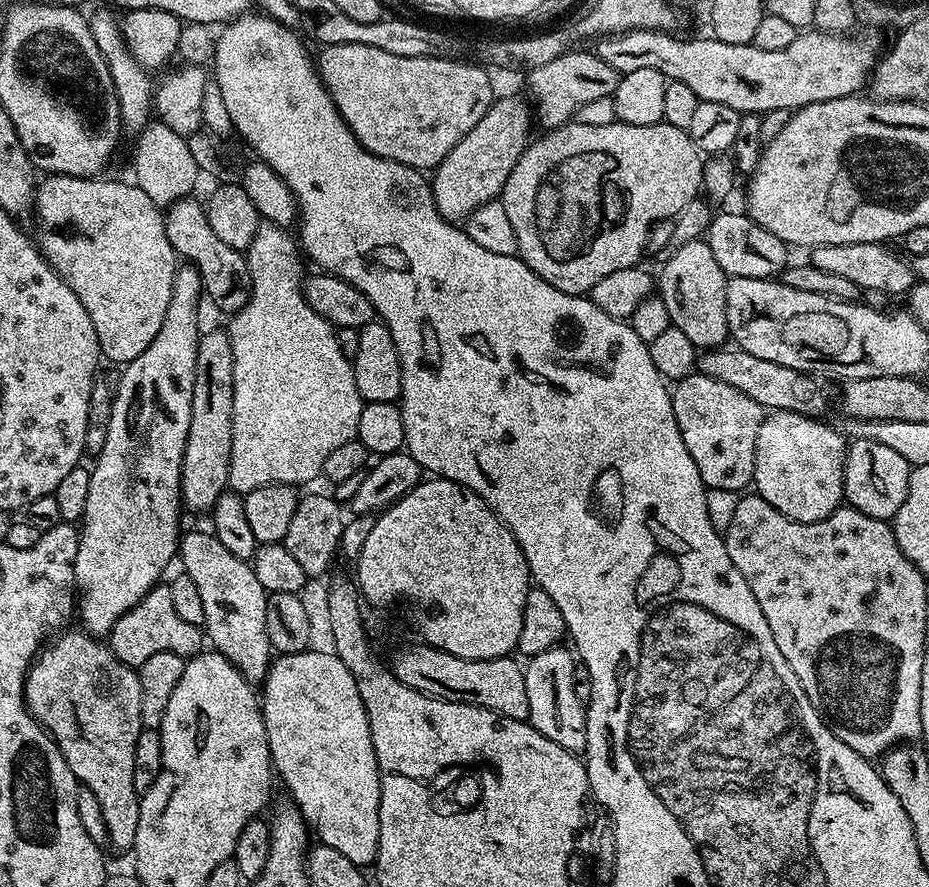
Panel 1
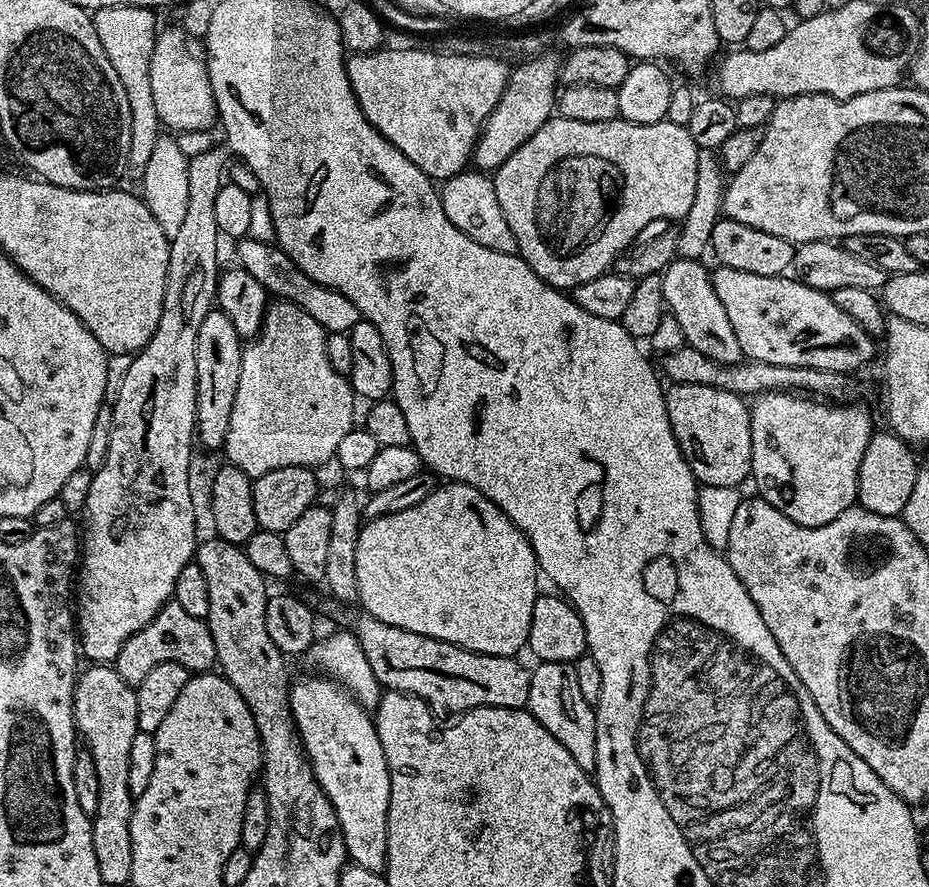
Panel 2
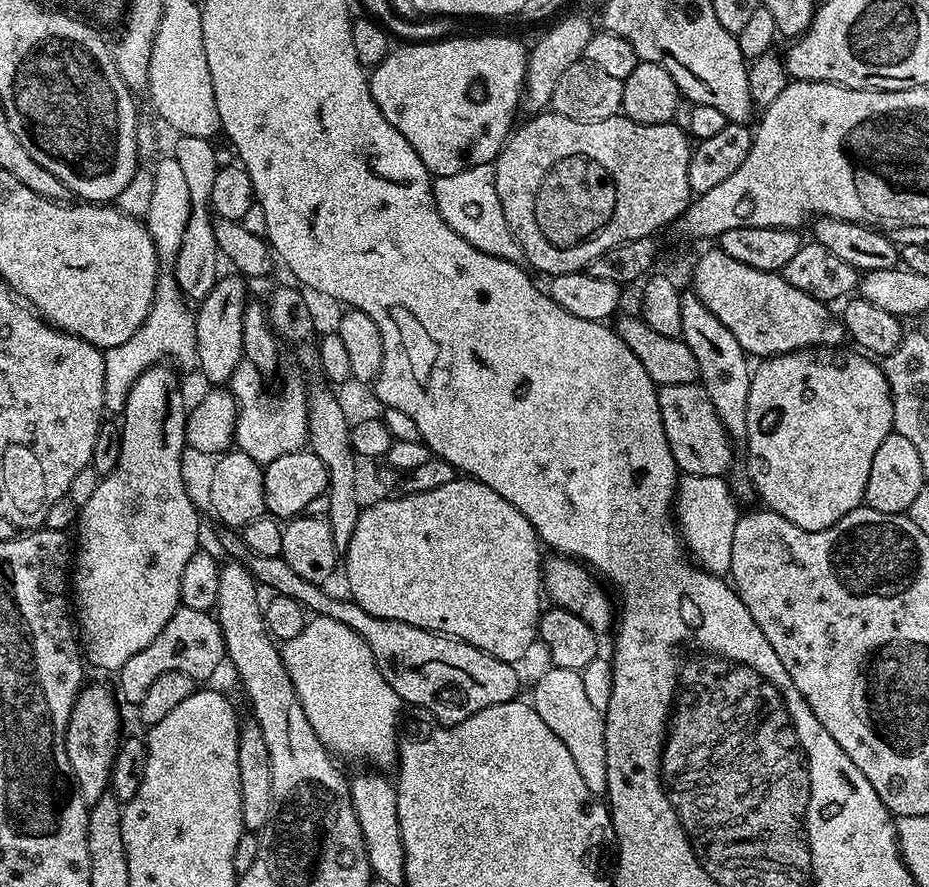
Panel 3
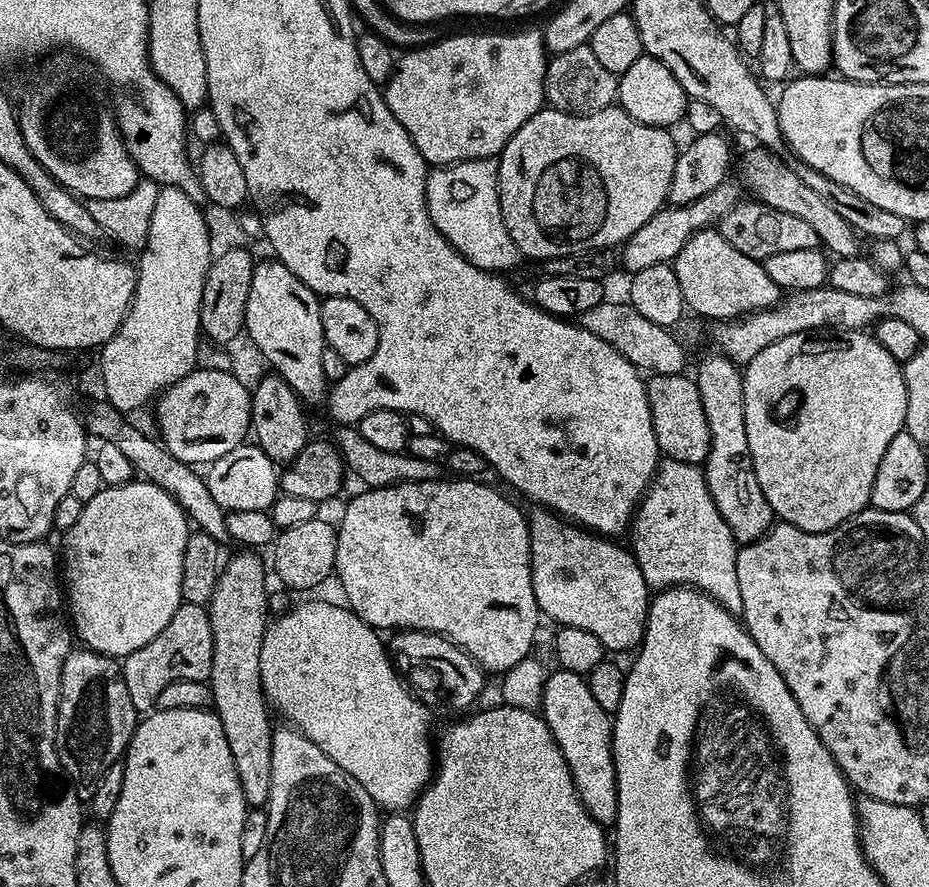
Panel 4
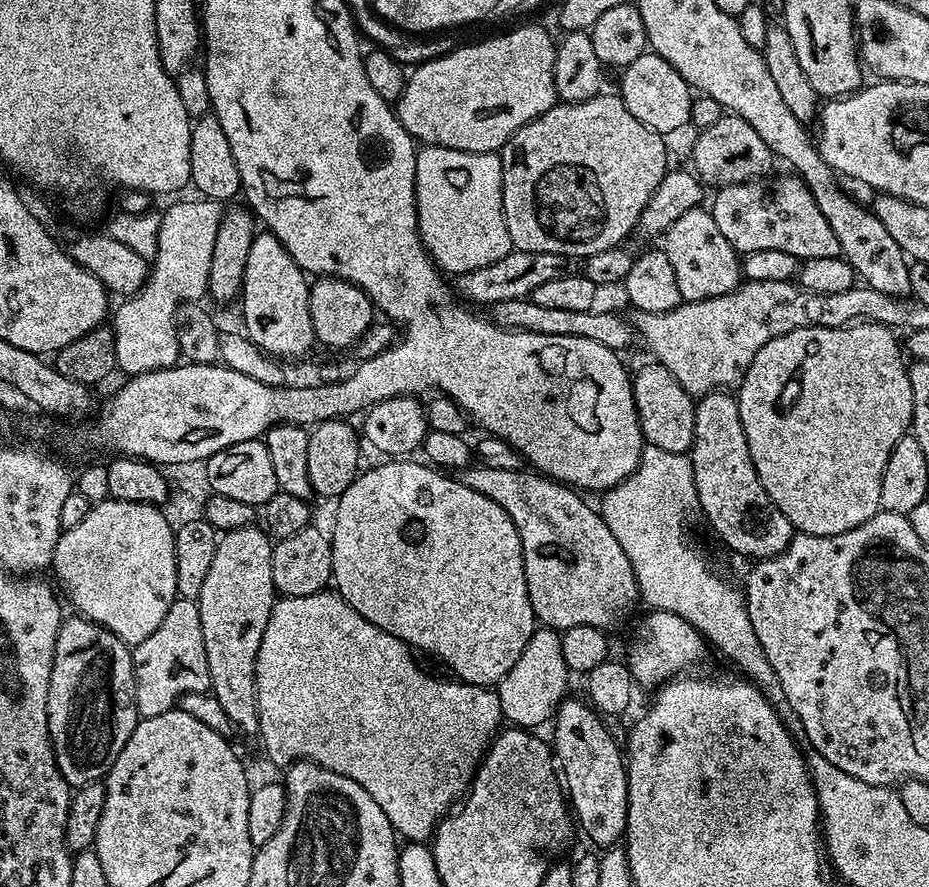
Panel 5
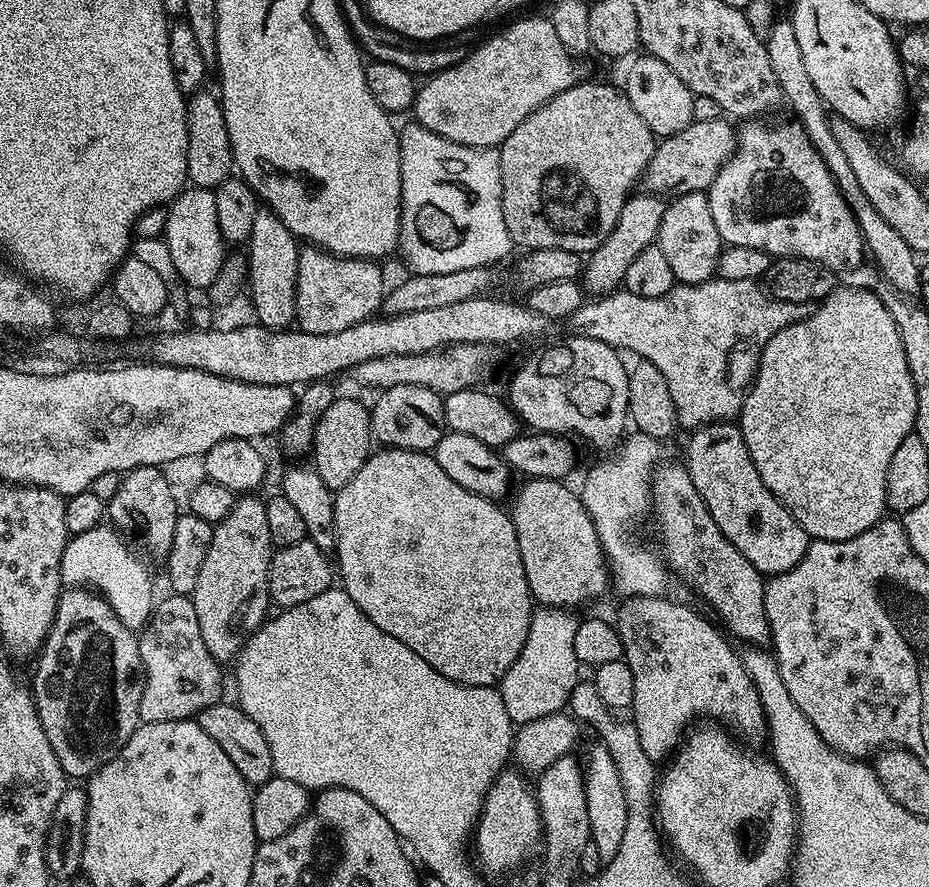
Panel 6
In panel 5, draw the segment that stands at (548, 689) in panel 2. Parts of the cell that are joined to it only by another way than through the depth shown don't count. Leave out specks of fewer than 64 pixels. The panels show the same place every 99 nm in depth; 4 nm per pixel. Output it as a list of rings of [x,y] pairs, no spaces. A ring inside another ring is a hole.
[[[565,698],[556,707],[554,725],[556,729],[550,735],[550,744],[554,749],[554,760],[562,769],[562,784],[566,789],[566,799],[575,823],[597,844],[600,850],[608,850],[619,845],[624,839],[628,821],[628,765],[625,753],[616,745],[612,732],[607,728],[605,717],[583,699]]]

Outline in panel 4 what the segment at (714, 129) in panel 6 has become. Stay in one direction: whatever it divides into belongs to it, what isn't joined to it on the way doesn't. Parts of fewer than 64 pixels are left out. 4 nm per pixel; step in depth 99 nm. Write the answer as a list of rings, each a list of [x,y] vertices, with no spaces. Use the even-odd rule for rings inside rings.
[[[752,146],[752,149],[745,154],[744,157],[739,157],[740,176],[743,187],[748,188],[753,192],[755,199],[762,204],[768,204],[772,208],[782,210],[786,214],[794,214],[794,218],[802,218],[802,222],[806,222],[806,226],[810,226],[814,230],[814,234],[818,234],[823,251],[831,254],[836,258],[850,258],[851,256],[861,255],[860,249],[861,237],[857,231],[852,228],[846,219],[838,214],[829,203],[821,199],[820,195],[805,185],[790,170],[787,163],[783,159],[779,160],[775,151]],[[744,179],[744,180],[743,180]],[[748,187],[748,188],[747,188]],[[833,252],[833,253],[832,253]]]

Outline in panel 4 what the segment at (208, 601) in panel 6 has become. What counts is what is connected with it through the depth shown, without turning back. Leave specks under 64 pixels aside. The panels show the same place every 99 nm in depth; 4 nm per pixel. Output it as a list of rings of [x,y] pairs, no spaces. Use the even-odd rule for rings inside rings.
[[[240,550],[232,561],[223,565],[214,594],[207,604],[210,630],[212,631],[212,708],[216,717],[226,730],[226,742],[230,746],[230,755],[234,757],[234,770],[238,770],[238,782],[242,782],[244,800],[253,809],[260,810],[268,803],[270,794],[270,766],[272,765],[272,733],[274,723],[268,717],[270,705],[264,695],[260,677],[260,651],[262,638],[268,629],[268,580],[264,577],[264,564],[252,550]]]

